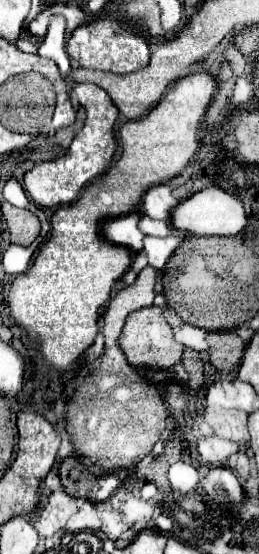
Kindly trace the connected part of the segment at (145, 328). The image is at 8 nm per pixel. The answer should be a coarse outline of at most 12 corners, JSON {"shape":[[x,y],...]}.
{"shape":[[158,305],[128,315],[120,347],[130,365],[168,369],[184,347]]}

